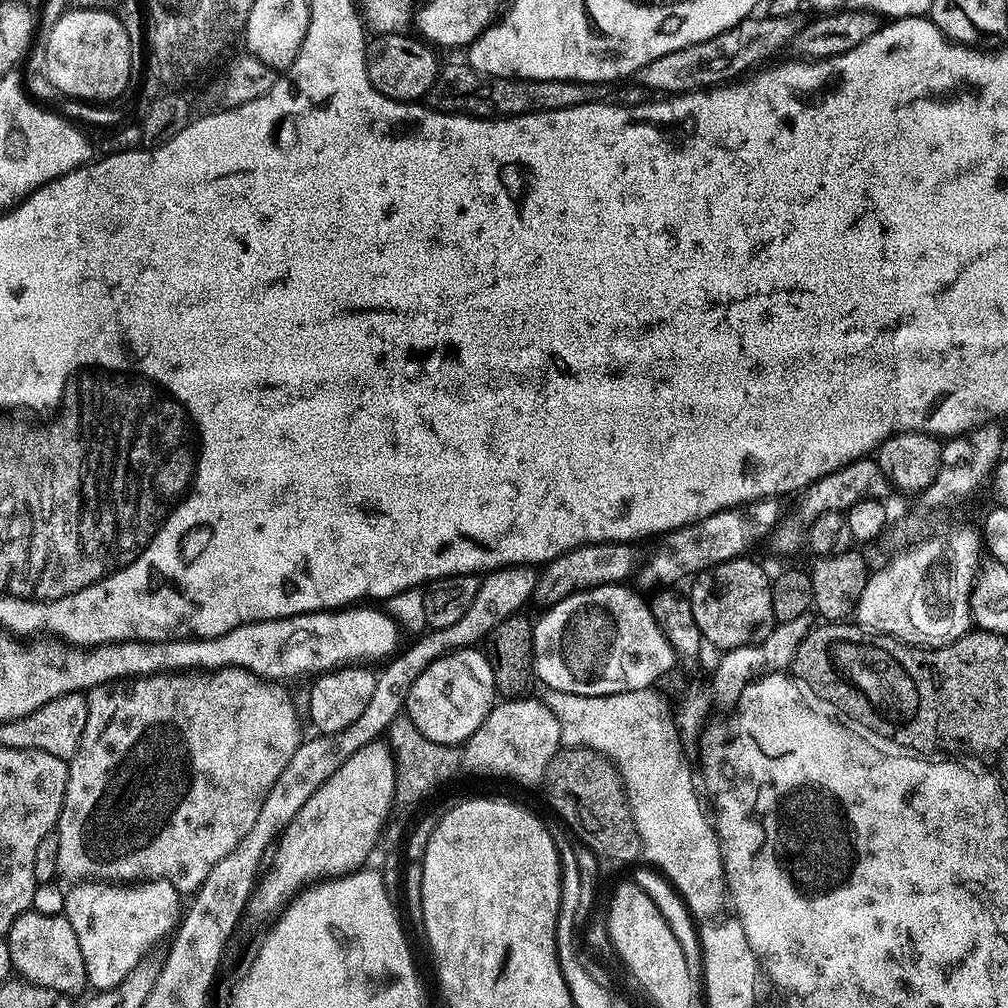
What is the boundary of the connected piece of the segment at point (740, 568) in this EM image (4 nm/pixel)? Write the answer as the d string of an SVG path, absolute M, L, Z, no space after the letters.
M737 558L715 564L711 568L701 571L691 581L692 592L690 599L694 610L694 622L698 622L698 630L705 641L708 640L719 650L741 648L751 644L761 644L776 627L774 606L772 605L772 582L769 573L764 573L760 564L755 564L747 558Z

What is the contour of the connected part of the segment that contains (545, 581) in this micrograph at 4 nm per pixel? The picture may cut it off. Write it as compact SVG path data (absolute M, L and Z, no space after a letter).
M608 541L606 543L584 544L582 547L576 547L572 551L566 551L566 552L563 552L563 554L560 556L556 556L555 559L548 562L547 566L539 573L539 576L537 577L535 592L532 595L533 605L536 604L538 606L537 609L546 610L552 607L553 605L557 604L559 601L562 600L562 598L566 598L574 592L583 591L585 588L596 588L598 585L623 583L626 580L625 577L632 570L632 552L629 548L631 547L627 543L619 542L619 541Z

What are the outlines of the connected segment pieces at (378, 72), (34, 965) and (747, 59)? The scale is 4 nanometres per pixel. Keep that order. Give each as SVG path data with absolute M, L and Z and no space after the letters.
M386 32L383 34L373 35L374 37L373 40L371 37L371 39L367 41L368 49L366 50L366 74L370 78L370 82L374 86L374 90L378 90L382 94L386 94L386 98L390 98L391 100L402 100L405 102L420 102L423 101L425 97L427 97L428 91L430 91L430 89L434 86L434 82L436 81L436 75L440 73L442 64L441 61L439 62L436 61L435 54L431 52L431 50L433 51L433 49L429 47L429 45L425 43L423 39L420 39L421 41L415 40L415 38L412 36L404 36L404 35L408 34L401 34L400 32Z
M26 911L14 918L6 943L13 969L29 984L49 988L69 998L76 998L83 988L89 987L86 962L82 962L82 946L78 946L78 934L74 934L74 926L70 926L67 916Z
M753 14L730 30L706 38L706 42L694 42L690 46L682 46L682 50L670 50L670 54L662 54L662 58L654 58L654 62L646 62L646 66L636 71L635 83L645 85L660 94L679 94L699 92L702 88L714 88L735 81L749 70L771 61L771 56L782 51L787 44L789 47L800 33L800 19L799 15Z

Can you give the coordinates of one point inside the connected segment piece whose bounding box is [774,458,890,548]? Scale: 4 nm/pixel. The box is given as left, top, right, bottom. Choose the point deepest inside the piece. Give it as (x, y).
(835, 492)

